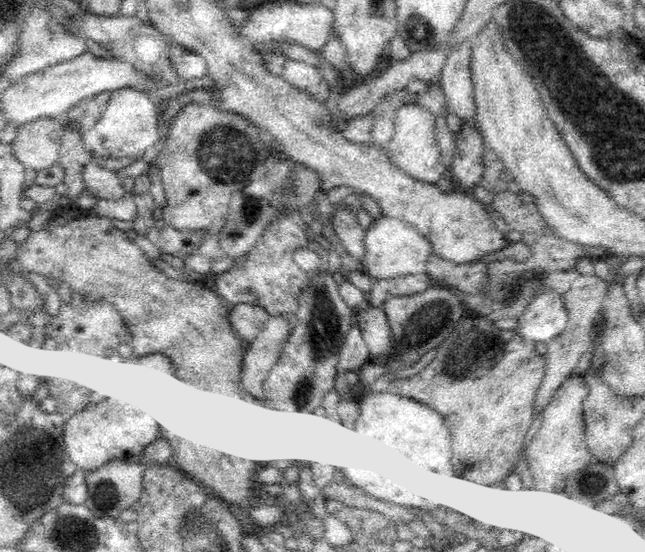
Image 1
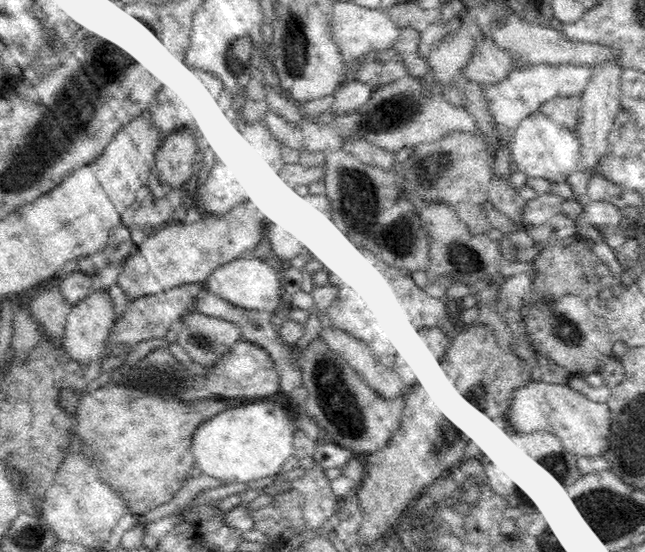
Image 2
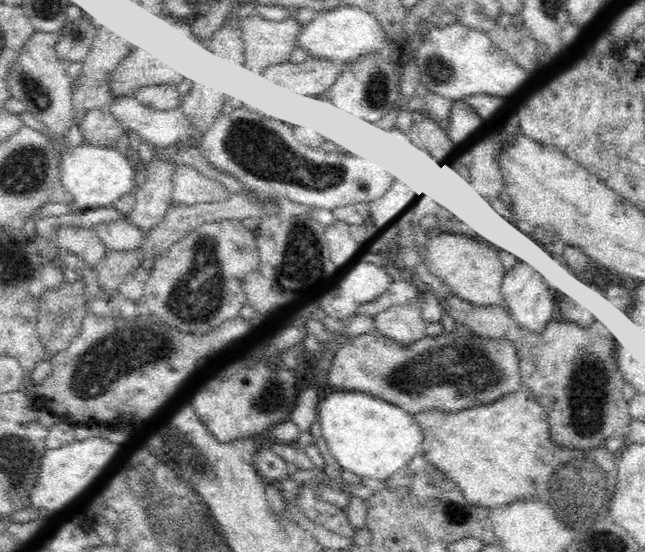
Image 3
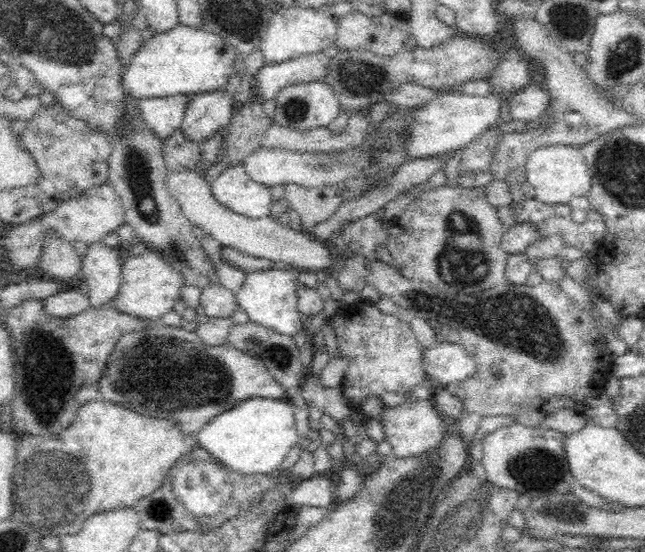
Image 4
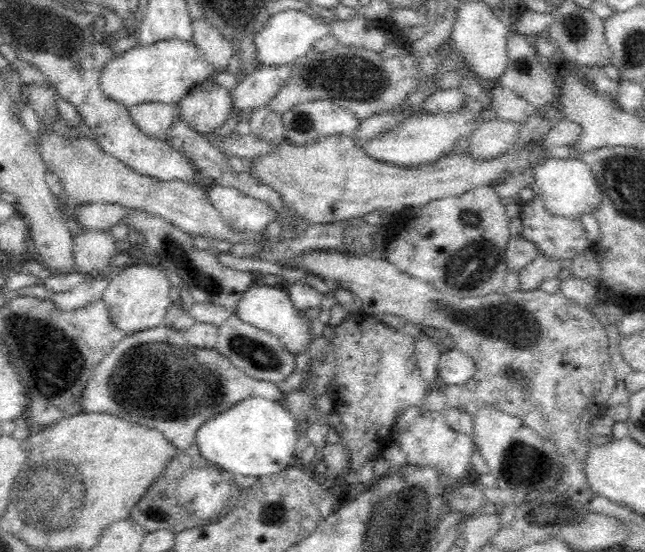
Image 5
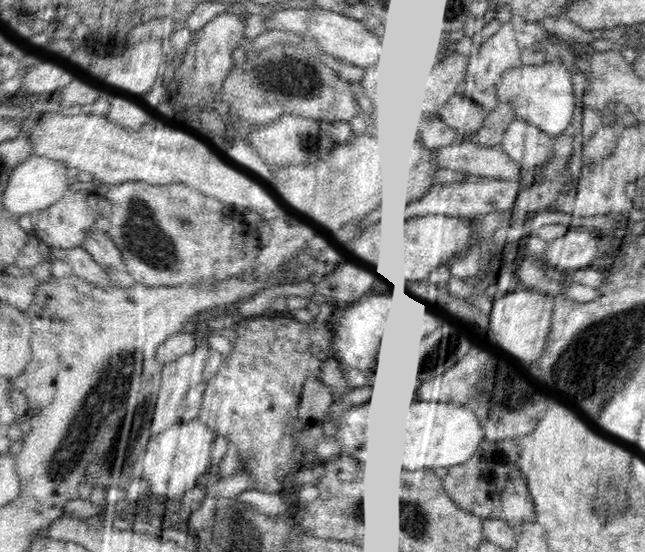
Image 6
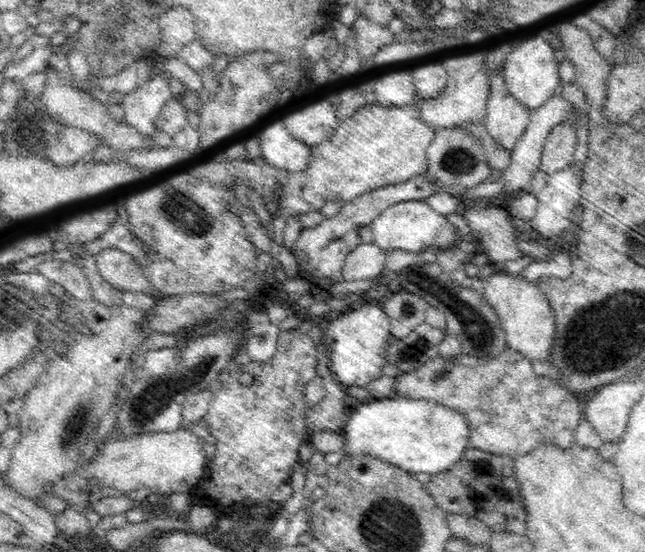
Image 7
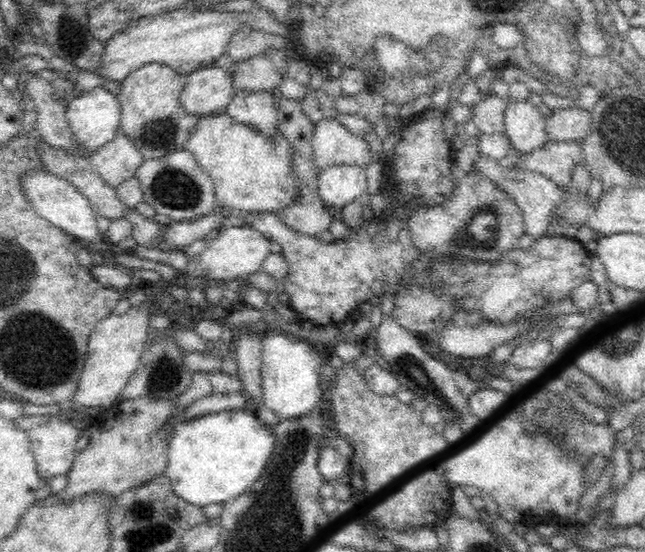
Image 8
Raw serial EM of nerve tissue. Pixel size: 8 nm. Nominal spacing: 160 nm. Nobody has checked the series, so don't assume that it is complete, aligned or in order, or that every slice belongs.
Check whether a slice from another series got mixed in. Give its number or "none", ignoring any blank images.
none

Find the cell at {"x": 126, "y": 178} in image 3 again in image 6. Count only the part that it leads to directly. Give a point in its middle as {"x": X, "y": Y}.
{"x": 36, "y": 183}

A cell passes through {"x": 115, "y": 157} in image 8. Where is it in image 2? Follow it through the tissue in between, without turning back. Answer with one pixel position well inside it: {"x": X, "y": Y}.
{"x": 177, "y": 107}

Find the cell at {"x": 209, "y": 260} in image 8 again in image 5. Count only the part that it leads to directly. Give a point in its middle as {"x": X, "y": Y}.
{"x": 244, "y": 213}

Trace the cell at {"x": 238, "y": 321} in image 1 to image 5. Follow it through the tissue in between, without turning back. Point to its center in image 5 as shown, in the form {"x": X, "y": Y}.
{"x": 453, "y": 367}

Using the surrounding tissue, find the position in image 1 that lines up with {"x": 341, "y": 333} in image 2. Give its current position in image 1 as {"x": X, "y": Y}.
{"x": 302, "y": 303}

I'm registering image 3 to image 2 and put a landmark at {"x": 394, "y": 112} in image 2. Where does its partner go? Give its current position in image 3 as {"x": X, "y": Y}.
{"x": 263, "y": 144}

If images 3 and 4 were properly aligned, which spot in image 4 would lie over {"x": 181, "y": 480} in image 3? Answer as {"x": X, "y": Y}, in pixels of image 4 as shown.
{"x": 442, "y": 487}

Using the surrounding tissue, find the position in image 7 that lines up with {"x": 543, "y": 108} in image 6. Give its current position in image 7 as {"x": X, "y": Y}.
{"x": 516, "y": 73}

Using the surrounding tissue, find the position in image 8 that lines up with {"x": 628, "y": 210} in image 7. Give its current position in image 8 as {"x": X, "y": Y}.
{"x": 11, "y": 229}

